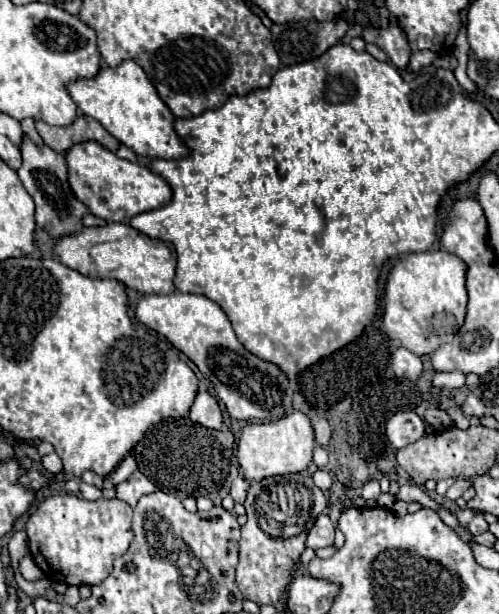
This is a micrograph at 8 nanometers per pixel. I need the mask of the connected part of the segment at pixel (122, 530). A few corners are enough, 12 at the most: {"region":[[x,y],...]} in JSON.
{"region":[[44,499],[26,523],[50,581],[98,585],[132,541],[132,507]]}

